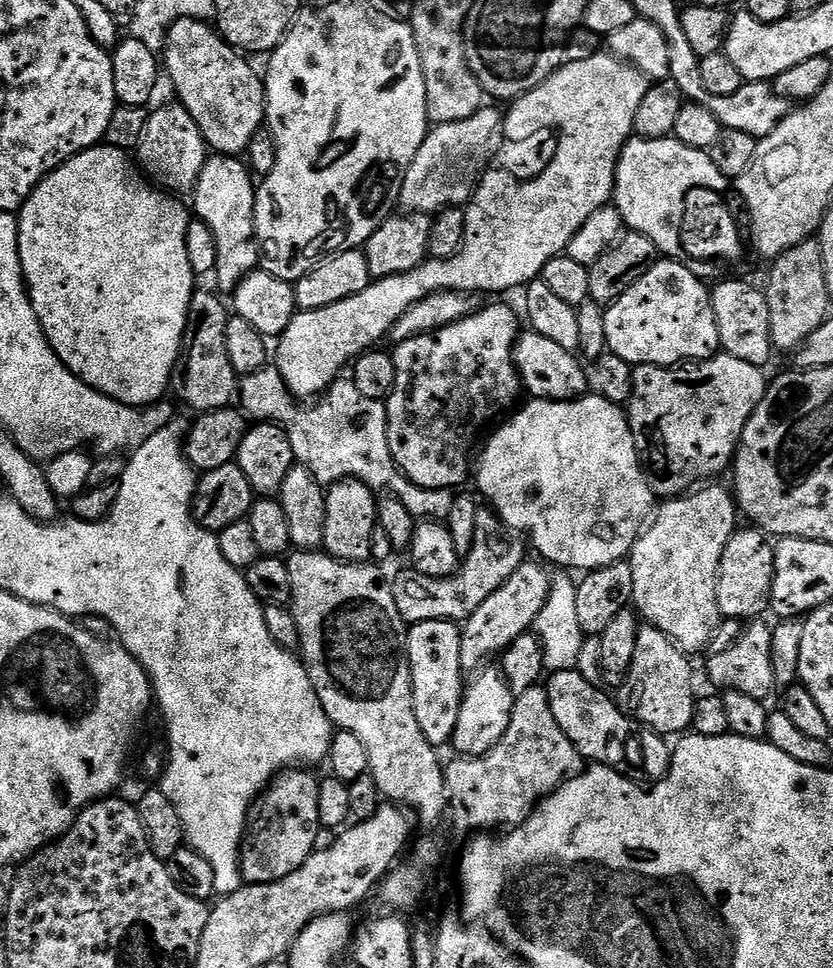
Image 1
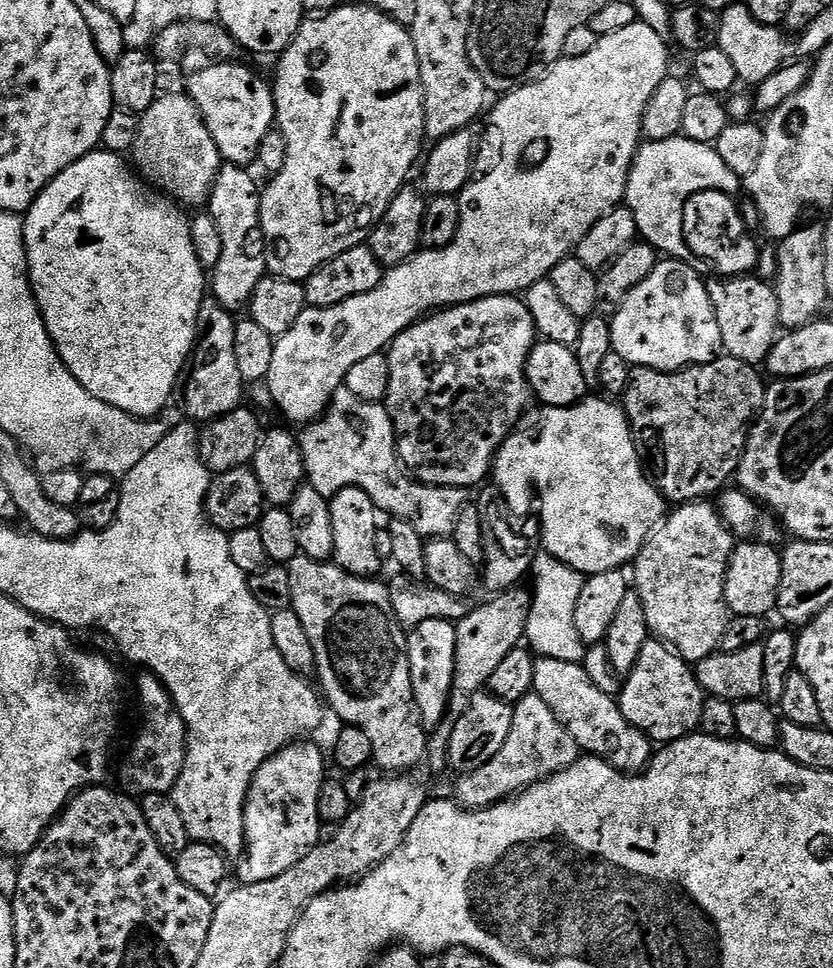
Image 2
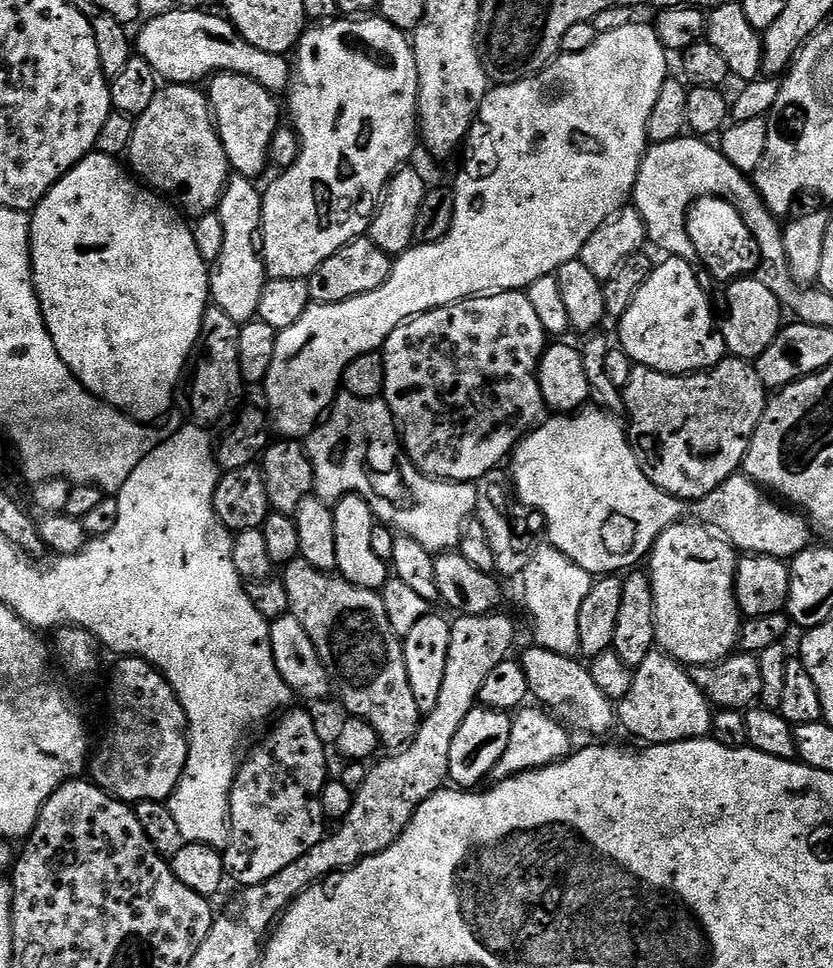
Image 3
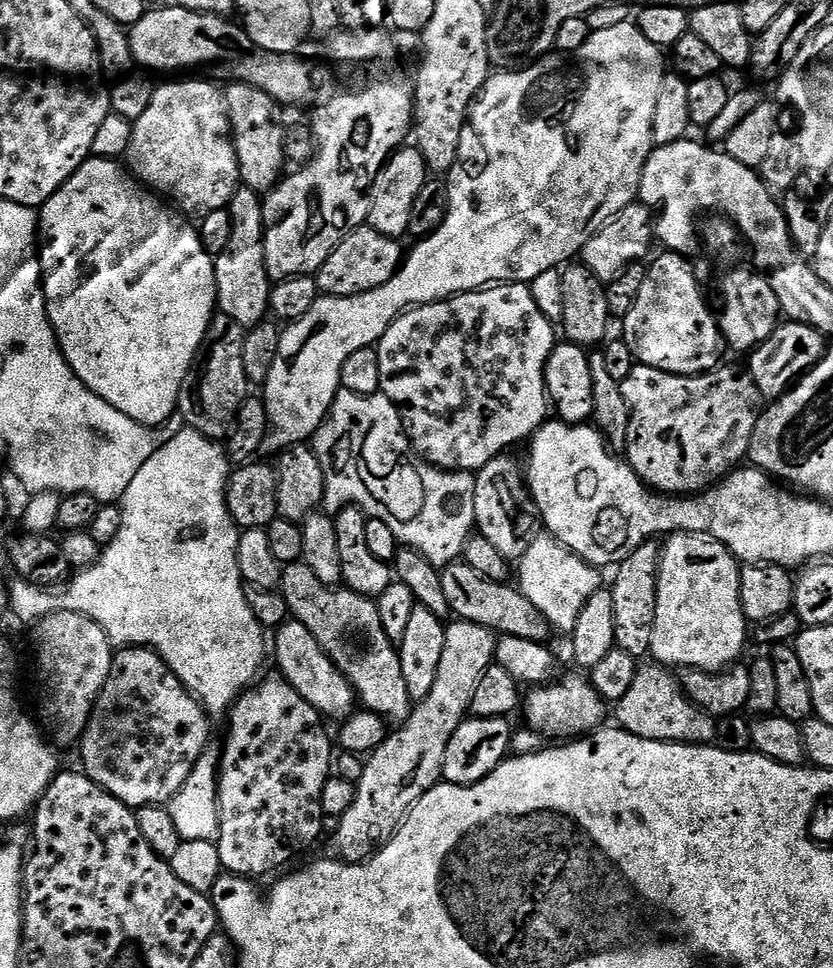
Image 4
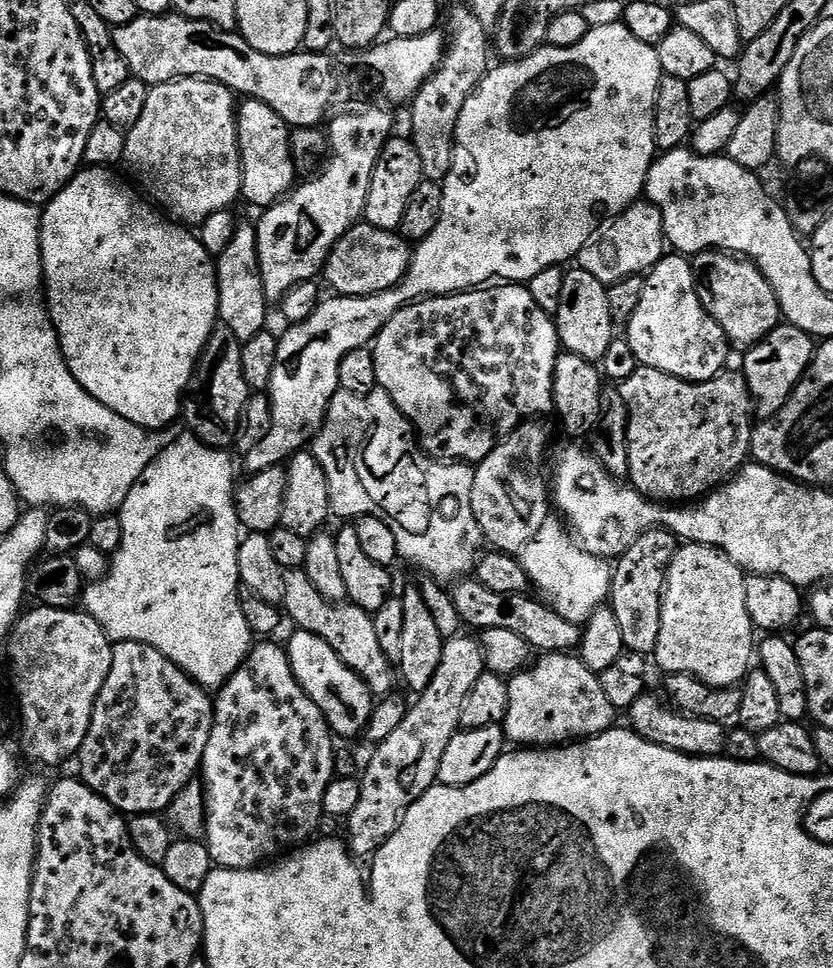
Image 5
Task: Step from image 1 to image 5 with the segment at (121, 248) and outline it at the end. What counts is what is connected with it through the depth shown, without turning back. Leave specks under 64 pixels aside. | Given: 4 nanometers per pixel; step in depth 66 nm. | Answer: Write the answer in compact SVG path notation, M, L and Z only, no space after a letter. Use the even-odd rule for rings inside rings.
M85 167L73 176L54 199L43 205L40 218L40 257L44 263L42 287L46 293L48 316L56 328L60 349L66 358L66 366L70 374L74 374L74 378L89 394L98 398L102 406L114 410L114 414L122 414L122 418L134 422L134 426L167 428L181 419L184 393L187 392L188 385L196 375L196 362L200 359L206 342L211 338L212 331L218 327L220 311L216 266L214 257L204 249L195 231L173 222L159 211L152 212L153 205L143 195L136 196L135 187L132 189L119 184L114 173L115 171L106 168Z

